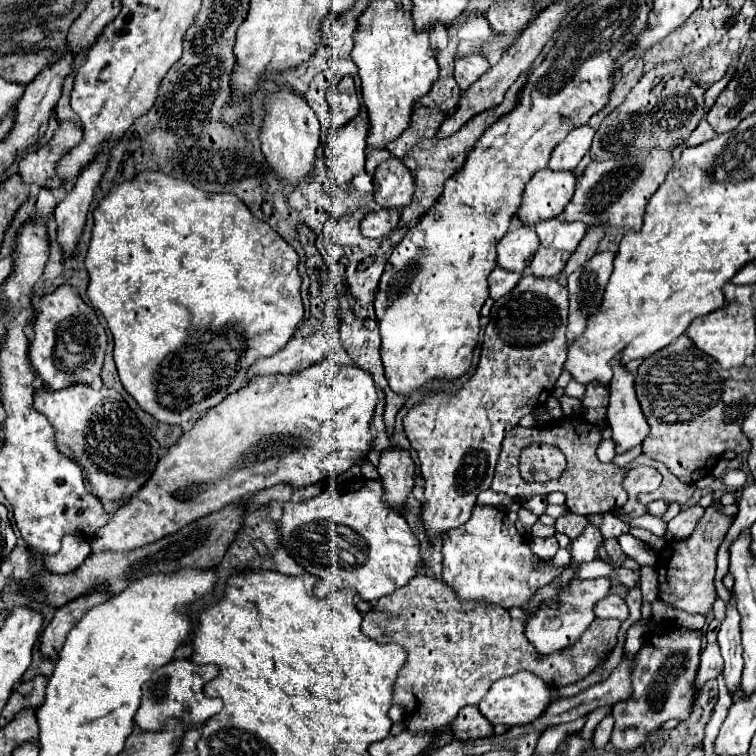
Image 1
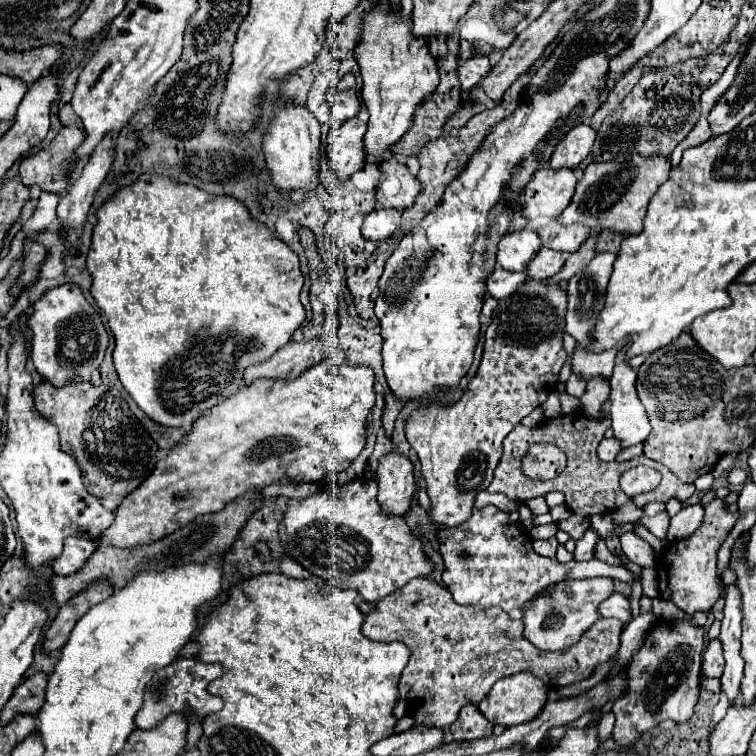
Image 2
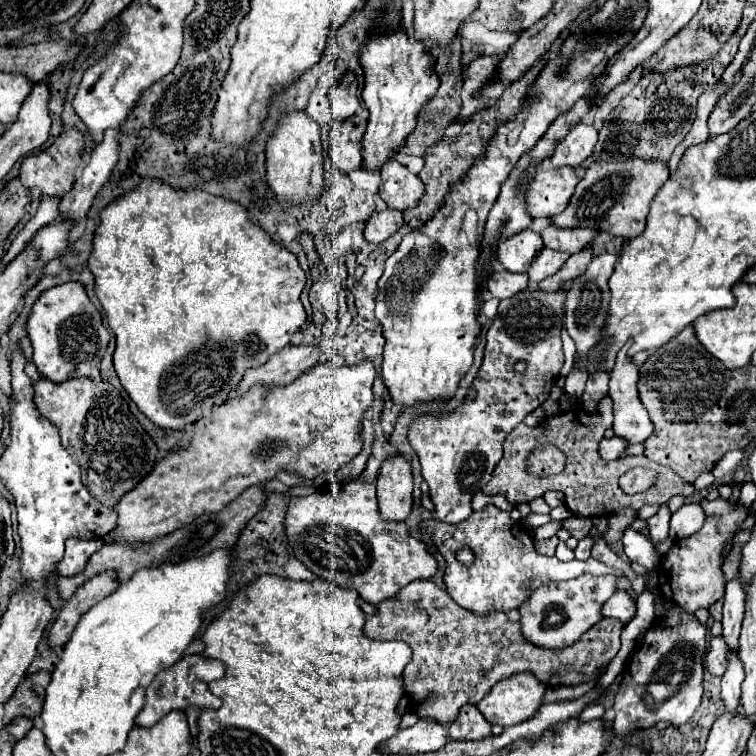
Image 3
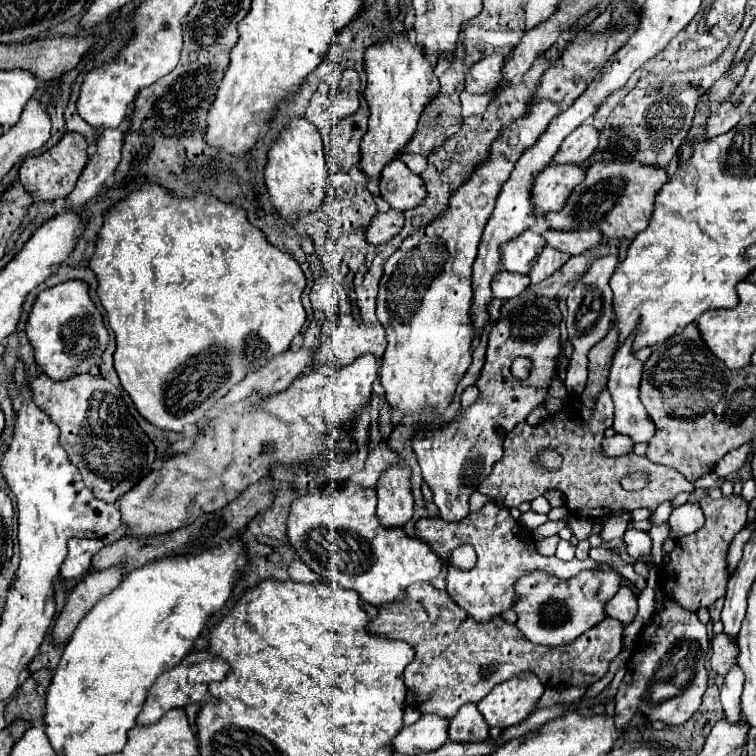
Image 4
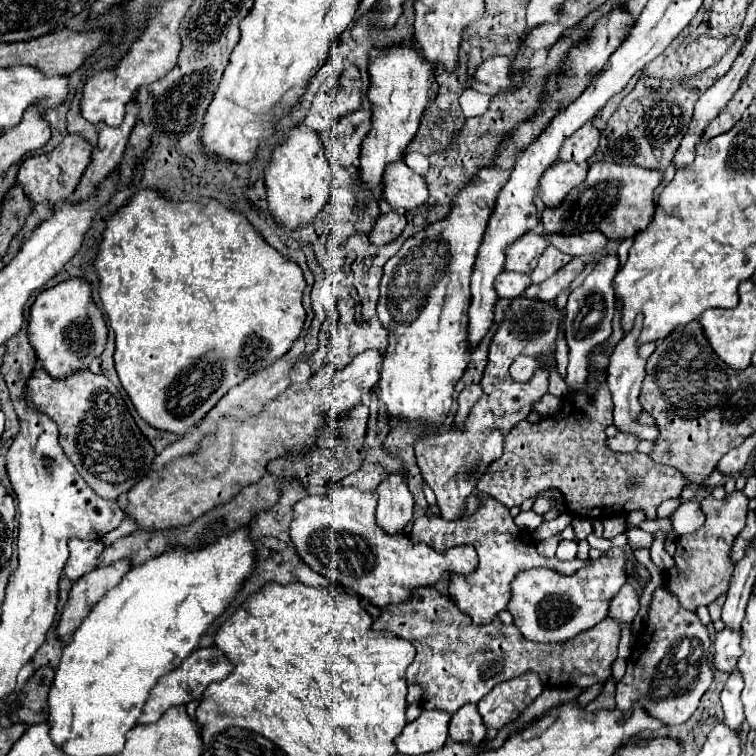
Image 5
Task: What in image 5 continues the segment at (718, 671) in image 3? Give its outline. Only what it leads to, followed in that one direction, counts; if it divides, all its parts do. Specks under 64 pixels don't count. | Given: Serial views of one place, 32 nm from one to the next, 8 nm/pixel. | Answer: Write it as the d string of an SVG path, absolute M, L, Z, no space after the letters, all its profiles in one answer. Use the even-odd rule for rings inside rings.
M722 630L714 638L714 668L720 672L732 672L740 658L740 632Z

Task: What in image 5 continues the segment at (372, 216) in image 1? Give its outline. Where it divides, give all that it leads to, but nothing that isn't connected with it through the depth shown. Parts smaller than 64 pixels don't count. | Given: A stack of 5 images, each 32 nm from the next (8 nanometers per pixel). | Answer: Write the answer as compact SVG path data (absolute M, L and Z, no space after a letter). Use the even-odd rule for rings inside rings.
M388 212L388 214L380 214L376 220L374 220L374 226L372 230L368 232L368 240L374 244L374 246L382 246L382 244L388 244L392 242L406 226L406 216L398 214L398 212Z

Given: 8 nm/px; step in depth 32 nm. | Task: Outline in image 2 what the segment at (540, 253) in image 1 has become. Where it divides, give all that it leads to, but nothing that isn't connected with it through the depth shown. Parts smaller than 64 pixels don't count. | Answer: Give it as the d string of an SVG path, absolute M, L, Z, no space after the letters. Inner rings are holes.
M540 248L536 252L536 256L532 258L532 264L528 266L530 270L530 278L534 280L546 280L546 278L552 278L554 274L558 274L564 266L564 262L568 260L568 252L556 252L556 250L550 250L550 248Z

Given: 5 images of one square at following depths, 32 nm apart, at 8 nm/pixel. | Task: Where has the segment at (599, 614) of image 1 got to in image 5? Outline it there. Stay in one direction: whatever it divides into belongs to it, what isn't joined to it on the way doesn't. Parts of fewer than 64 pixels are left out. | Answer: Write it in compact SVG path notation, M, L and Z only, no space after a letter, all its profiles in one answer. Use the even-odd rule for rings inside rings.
M624 584L620 588L620 592L612 598L608 614L610 614L610 618L616 618L620 622L632 622L638 614L638 608L640 608L640 604L638 604L636 590L632 588L632 584Z

